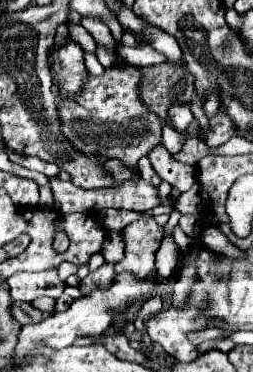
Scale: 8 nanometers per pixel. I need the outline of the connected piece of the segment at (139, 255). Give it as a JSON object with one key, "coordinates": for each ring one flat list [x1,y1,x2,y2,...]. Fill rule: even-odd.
{"coordinates":[[144,215,124,229,126,235,126,257,116,263,116,273,132,271,136,277,146,277,154,267,154,251,162,241,164,229]]}

